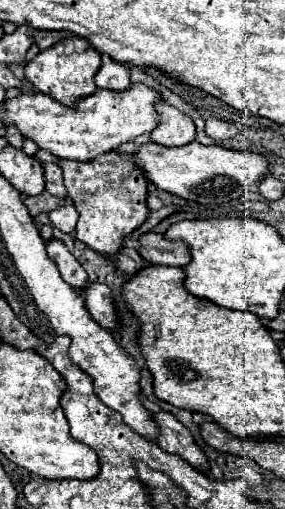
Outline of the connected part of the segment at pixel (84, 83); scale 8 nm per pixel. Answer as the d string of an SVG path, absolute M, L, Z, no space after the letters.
M70 36L46 50L42 50L34 60L24 66L26 80L40 92L56 98L62 104L74 104L82 96L90 96L96 92L94 76L100 68L100 54L88 44L88 40L80 36Z

